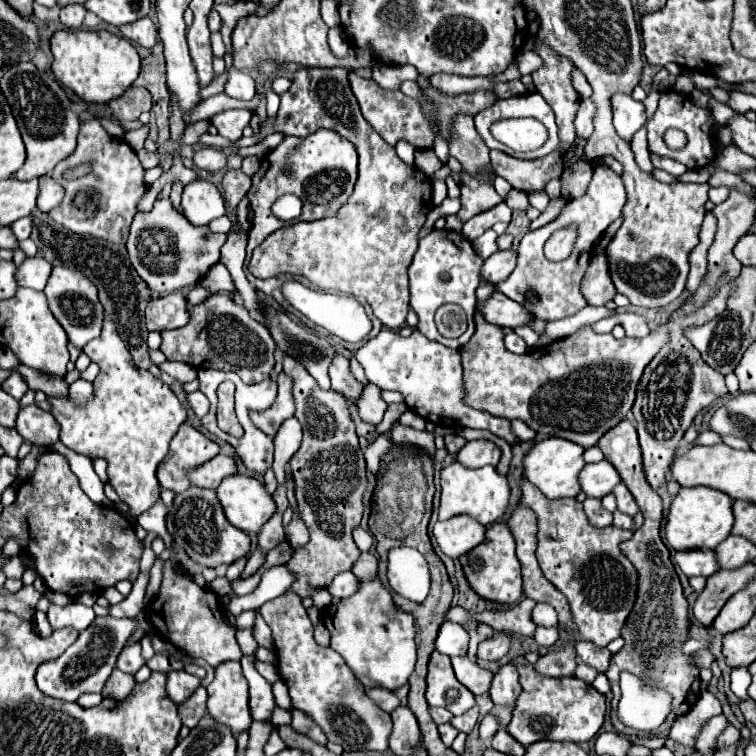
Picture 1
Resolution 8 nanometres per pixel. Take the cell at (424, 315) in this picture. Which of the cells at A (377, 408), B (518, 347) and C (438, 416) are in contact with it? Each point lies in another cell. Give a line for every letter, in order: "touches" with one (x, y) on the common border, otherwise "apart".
A: apart
B: apart
C: touches (435, 340)

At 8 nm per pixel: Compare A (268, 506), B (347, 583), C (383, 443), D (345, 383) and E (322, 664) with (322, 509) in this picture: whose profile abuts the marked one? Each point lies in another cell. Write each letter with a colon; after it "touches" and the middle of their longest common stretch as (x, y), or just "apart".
A: apart
B: touches (336, 574)
C: touches (364, 459)
D: touches (338, 392)
E: touches (295, 593)

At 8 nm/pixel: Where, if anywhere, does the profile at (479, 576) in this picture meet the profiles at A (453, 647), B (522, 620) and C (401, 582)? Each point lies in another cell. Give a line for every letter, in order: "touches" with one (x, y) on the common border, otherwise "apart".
A: apart
B: touches (514, 605)
C: apart

